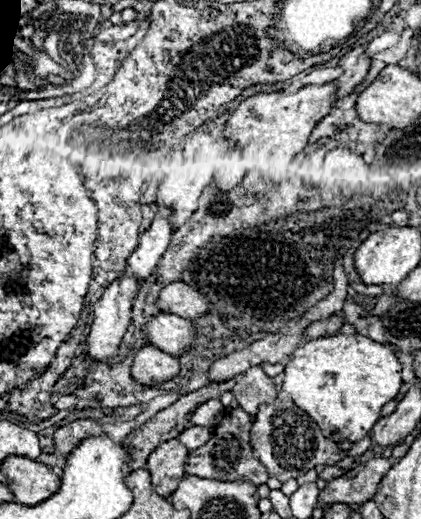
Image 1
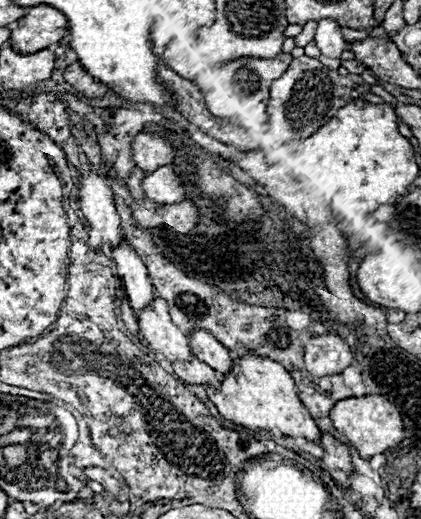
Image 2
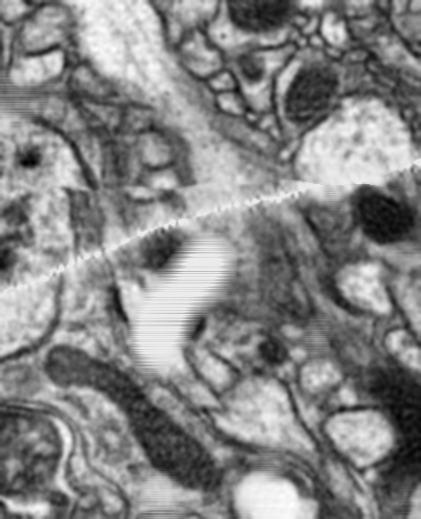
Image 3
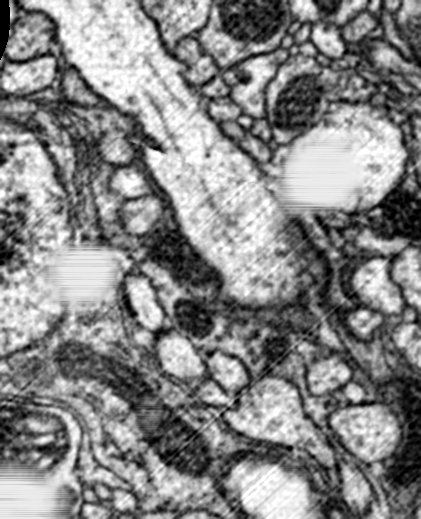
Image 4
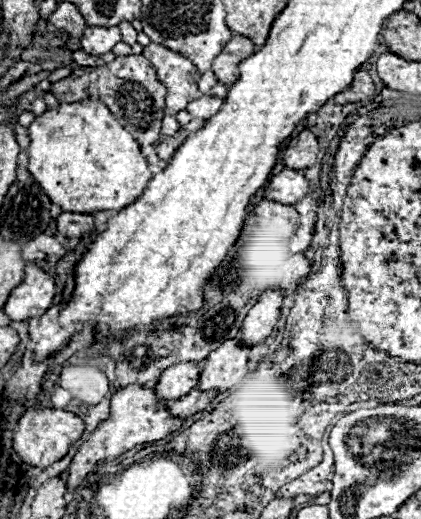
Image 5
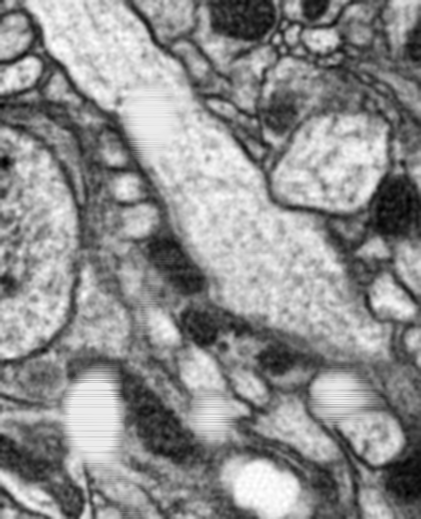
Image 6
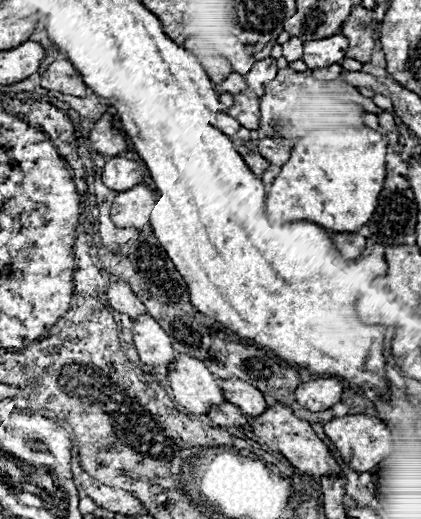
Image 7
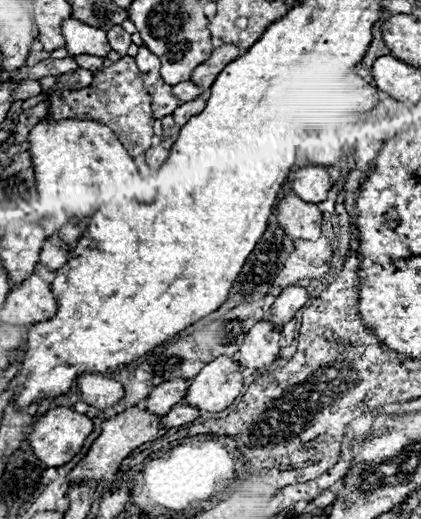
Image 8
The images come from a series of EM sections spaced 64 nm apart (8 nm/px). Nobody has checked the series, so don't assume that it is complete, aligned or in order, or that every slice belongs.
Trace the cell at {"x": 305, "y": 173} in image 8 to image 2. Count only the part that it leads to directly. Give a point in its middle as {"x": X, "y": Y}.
{"x": 163, "y": 187}

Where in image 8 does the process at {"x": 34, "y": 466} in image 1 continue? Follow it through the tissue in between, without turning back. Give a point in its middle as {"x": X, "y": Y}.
{"x": 412, "y": 39}

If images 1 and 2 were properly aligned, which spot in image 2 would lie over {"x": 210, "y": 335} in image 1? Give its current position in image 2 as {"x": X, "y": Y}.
{"x": 215, "y": 186}

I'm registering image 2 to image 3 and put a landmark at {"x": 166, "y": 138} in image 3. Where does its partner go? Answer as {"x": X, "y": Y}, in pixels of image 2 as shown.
{"x": 154, "y": 141}

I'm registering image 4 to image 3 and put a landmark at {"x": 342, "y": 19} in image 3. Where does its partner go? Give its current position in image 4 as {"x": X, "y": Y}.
{"x": 333, "y": 25}

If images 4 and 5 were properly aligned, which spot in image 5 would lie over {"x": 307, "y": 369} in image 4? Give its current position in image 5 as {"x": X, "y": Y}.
{"x": 103, "y": 373}

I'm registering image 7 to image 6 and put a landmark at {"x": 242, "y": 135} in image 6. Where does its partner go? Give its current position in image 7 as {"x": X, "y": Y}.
{"x": 240, "y": 148}

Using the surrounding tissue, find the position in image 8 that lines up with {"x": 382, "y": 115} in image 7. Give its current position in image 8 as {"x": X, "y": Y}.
{"x": 31, "y": 103}

